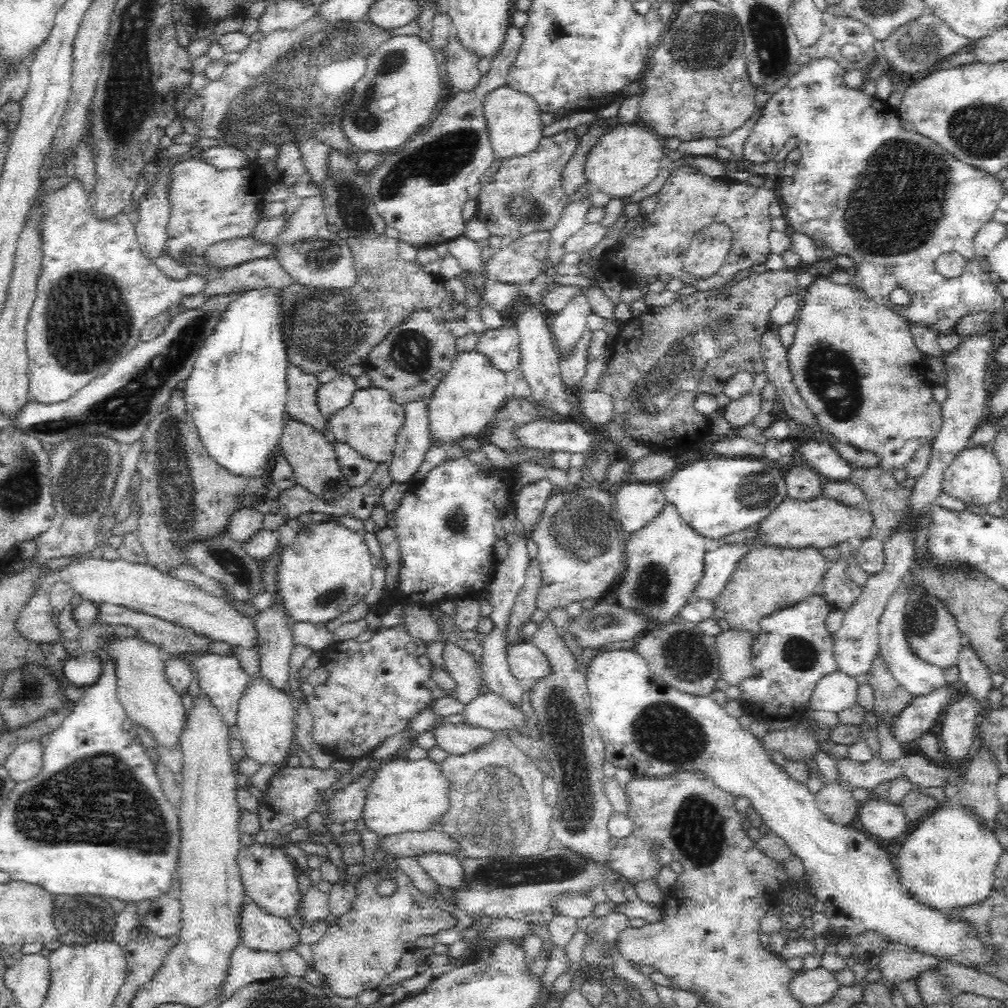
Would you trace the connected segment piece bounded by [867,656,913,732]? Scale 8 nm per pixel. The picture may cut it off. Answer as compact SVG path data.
M878 656L874 660L872 670L867 674L872 676L870 684L874 690L874 714L876 714L877 722L886 724L891 732L894 732L894 722L898 716L910 702L913 700L912 695L908 694L896 680L892 678L893 674L888 672L884 660Z

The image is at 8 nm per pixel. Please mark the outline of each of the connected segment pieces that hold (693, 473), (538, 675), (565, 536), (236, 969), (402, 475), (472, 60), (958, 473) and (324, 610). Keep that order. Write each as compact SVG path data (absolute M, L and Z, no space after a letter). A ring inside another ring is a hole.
M728 458L686 462L673 471L662 486L662 494L678 516L703 538L721 540L749 526L759 524L784 499L787 486L783 468L761 458Z
M532 642L512 646L507 651L507 664L517 680L538 680L554 673L550 660Z
M588 483L563 493L554 492L550 495L544 506L544 512L530 536L538 545L537 559L542 569L542 582L536 600L538 609L549 613L558 606L565 607L574 601L582 603L589 598L601 604L604 596L618 584L624 548L620 544L613 503L614 499L610 492Z
M241 942L232 950L227 975L218 1004L232 998L240 988L246 985L284 978L289 974L278 953L252 950L246 946L246 943Z
M426 399L404 405L405 422L389 462L389 474L396 484L404 484L418 472L430 448Z
M452 36L446 46L445 64L450 76L450 84L455 92L472 92L478 86L483 75L476 65L478 58L464 50L457 37Z
M981 446L967 448L955 456L944 471L942 492L960 499L969 505L998 503L1002 490L1002 473L1000 463L990 448Z
M336 521L314 522L302 528L290 543L282 546L279 561L275 566L275 594L287 618L294 623L326 623L345 614L355 604L364 601L364 596L372 588L371 576L374 566L370 561L371 557L363 536L348 530Z

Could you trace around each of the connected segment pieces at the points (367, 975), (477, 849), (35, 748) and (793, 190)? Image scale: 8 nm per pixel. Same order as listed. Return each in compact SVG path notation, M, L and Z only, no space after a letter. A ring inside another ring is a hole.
M381 865L381 871L374 872L374 874L364 874L364 876L360 876L360 878L358 878L358 882L355 883L356 896L354 898L354 902L352 902L351 909L342 916L340 920L337 920L334 930L328 930L327 933L318 940L318 942L314 942L314 944L310 945L315 971L318 972L318 976L322 978L323 983L326 984L326 986L328 986L328 988L330 988L330 990L338 996L338 998L356 998L362 991L376 988L376 986L378 986L378 984L382 982L382 980L384 980L384 978L386 978L393 970L397 970L396 968L399 965L399 960L402 956L404 956L404 954L408 954L408 952L413 952L415 950L415 942L418 938L422 938L422 936L434 936L435 934L438 934L440 930L448 930L448 928L452 928L452 926L457 926L457 918L452 915L452 912L439 912L435 902L428 895L420 892L414 886L412 879L410 879L406 873L393 868L390 868L390 873L392 874L392 877L396 877L396 879L398 879L398 888L396 888L396 892L394 892L392 896L380 897L375 891L375 884L382 877L389 874L389 870L387 868L382 870Z
M496 731L496 737L490 744L466 755L448 755L441 762L442 771L450 780L450 810L432 829L452 833L460 842L462 856L478 858L510 853L532 856L540 854L551 842L552 808L543 799L542 773L532 765L531 758L510 742L507 734L508 731Z
M39 739L23 742L8 756L4 766L12 780L24 782L38 776L43 770L44 746Z
M815 58L805 65L798 67L789 82L778 92L774 93L761 108L761 115L756 124L751 128L750 135L744 144L743 156L747 158L748 163L766 163L772 161L786 145L791 138L796 138L799 142L802 156L798 165L798 172L790 178L785 177L780 184L780 202L786 209L785 219L790 231L797 231L809 236L812 239L820 239L830 250L834 250L837 255L848 256L853 261L853 267L856 268L853 283L863 294L876 304L887 306L893 310L900 318L903 318L908 324L920 325L936 333L948 334L955 332L958 322L972 316L972 314L996 314L1002 308L1004 298L1000 295L995 284L991 282L988 273L980 269L980 257L975 255L973 249L973 238L984 224L991 222L1000 200L1002 200L1006 191L1003 189L1002 182L994 176L977 170L952 158L946 160L946 152L940 150L934 142L928 138L914 134L914 130L906 131L902 128L902 122L894 112L894 107L888 103L876 99L874 96L868 96L862 91L862 87L849 88L844 83L843 74L845 73L842 65L831 58ZM955 252L964 258L965 265L959 279L946 279L941 276L935 267L935 262L941 254ZM901 288L910 295L910 304L908 307L898 306L889 300L890 294L896 289Z

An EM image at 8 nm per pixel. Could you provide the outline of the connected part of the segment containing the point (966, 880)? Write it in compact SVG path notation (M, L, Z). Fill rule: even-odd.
M960 804L937 805L932 816L920 822L905 838L900 854L893 859L899 885L907 890L910 898L926 909L951 914L954 910L976 907L989 898L994 891L994 870L1003 852L996 835L975 814L966 812Z

